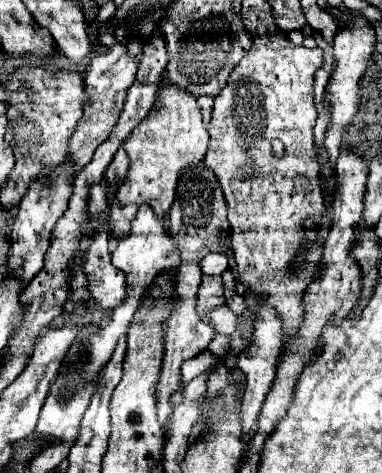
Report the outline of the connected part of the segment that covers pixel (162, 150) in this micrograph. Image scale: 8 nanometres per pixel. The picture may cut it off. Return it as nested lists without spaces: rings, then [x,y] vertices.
[[[160,86],[160,100],[156,102],[156,110],[146,116],[144,122],[136,126],[130,138],[124,142],[124,150],[130,158],[130,168],[122,184],[118,186],[116,200],[112,200],[110,208],[110,230],[116,242],[124,240],[132,220],[140,204],[148,204],[154,208],[158,216],[168,216],[172,208],[172,200],[176,200],[176,184],[186,168],[200,164],[208,150],[208,130],[202,122],[198,102],[188,92],[172,86]]]

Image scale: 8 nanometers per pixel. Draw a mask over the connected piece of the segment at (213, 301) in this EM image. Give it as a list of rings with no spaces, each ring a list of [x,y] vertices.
[[[202,276],[202,284],[198,288],[198,314],[206,314],[208,308],[220,306],[226,302],[224,298],[224,286],[220,276]]]

